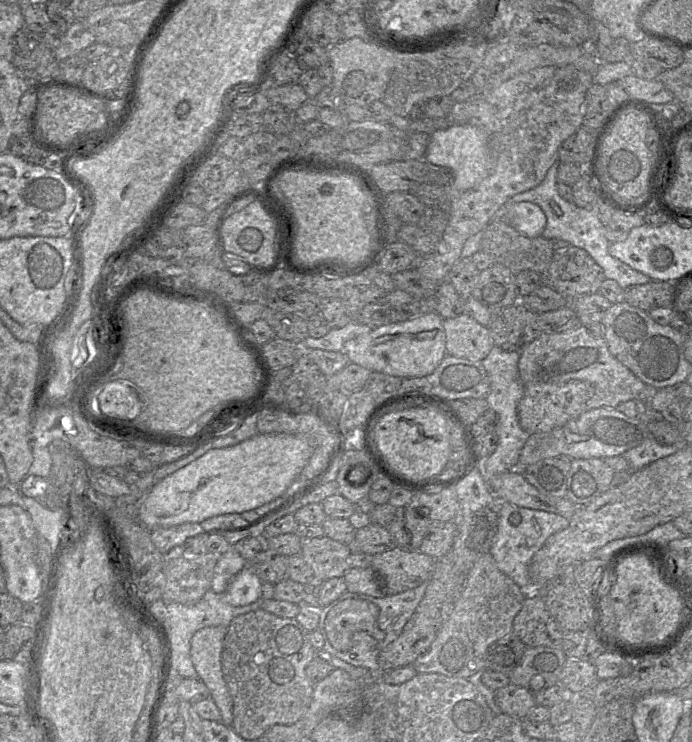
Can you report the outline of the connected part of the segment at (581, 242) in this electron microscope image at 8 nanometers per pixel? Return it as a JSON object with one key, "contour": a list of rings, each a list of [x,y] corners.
{"contour":[[[556,162],[549,168],[545,178],[539,185],[511,197],[510,203],[532,202],[537,204],[546,216],[546,225],[541,234],[542,237],[549,240],[560,239],[568,242],[571,246],[585,250],[602,268],[605,278],[616,281],[623,289],[633,285],[648,283],[651,280],[648,276],[610,255],[610,242],[605,237],[605,226],[592,209],[578,207],[572,201],[567,201],[558,194],[558,165],[559,162]]]}

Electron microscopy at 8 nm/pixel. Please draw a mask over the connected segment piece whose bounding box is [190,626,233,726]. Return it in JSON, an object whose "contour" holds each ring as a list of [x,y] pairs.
{"contour":[[[209,626],[199,629],[191,638],[190,657],[197,677],[207,686],[210,697],[227,726],[233,721],[233,699],[224,680],[221,667],[223,640],[227,627]]]}

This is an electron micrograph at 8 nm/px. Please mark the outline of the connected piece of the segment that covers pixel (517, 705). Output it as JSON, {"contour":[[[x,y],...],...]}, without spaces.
{"contour":[[[509,683],[495,691],[495,700],[502,713],[525,719],[529,711],[536,706],[535,696],[527,689]]]}

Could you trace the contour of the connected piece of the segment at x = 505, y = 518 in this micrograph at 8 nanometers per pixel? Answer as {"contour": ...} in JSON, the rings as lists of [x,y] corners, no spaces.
{"contour":[[[498,502],[498,525],[496,528],[496,534],[494,537],[494,542],[491,546],[490,549],[490,554],[492,555],[494,561],[496,562],[497,567],[505,574],[507,575],[510,579],[514,581],[520,588],[526,590],[526,596],[528,591],[531,591],[531,579],[529,576],[529,564],[531,562],[532,557],[534,554],[544,545],[545,541],[549,536],[552,534],[559,532],[563,529],[565,529],[569,525],[569,518],[568,517],[563,517],[559,514],[556,513],[550,513],[547,511],[542,511],[542,510],[534,510],[534,509],[529,509],[529,508],[524,508],[524,507],[518,507],[516,505],[513,505],[509,502]]]}

